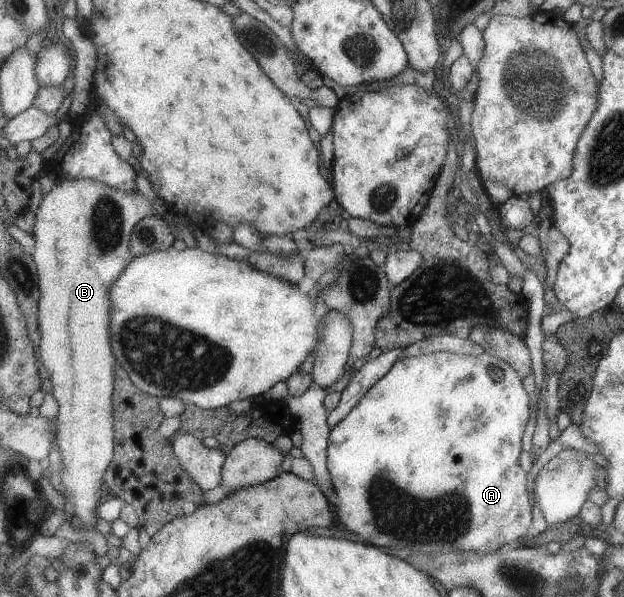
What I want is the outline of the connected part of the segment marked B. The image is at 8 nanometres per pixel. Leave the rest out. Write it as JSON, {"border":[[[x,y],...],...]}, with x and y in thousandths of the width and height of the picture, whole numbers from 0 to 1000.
{"border":[[[99,298],[91,300],[82,318],[69,328],[64,347],[56,363],[54,399],[58,400],[58,414],[51,427],[63,451],[63,466],[66,467],[66,511],[63,518],[63,544],[67,559],[67,571],[61,581],[64,603],[74,618],[80,623],[80,638],[83,638],[83,662],[93,672],[93,695],[88,709],[91,719],[91,739],[96,762],[101,772],[101,792],[98,794],[98,807],[104,814],[103,829],[114,832],[117,846],[115,864],[123,864],[131,873],[131,881],[125,886],[130,893],[133,886],[149,888],[151,876],[157,876],[159,868],[154,866],[154,849],[160,846],[160,832],[165,826],[171,826],[170,812],[165,809],[170,787],[175,784],[178,765],[181,764],[181,700],[179,700],[179,658],[184,652],[179,643],[183,625],[179,621],[179,608],[186,605],[179,591],[176,578],[176,479],[188,464],[199,454],[202,444],[215,429],[207,422],[207,397],[212,394],[215,380],[234,362],[258,360],[266,357],[269,350],[266,340],[256,332],[247,330],[242,337],[231,332],[228,325],[215,318],[191,318],[178,310],[151,303],[144,298]]]}

